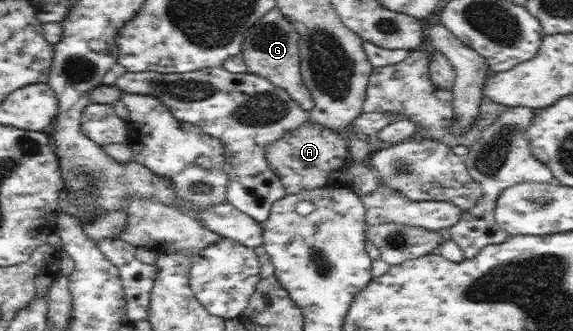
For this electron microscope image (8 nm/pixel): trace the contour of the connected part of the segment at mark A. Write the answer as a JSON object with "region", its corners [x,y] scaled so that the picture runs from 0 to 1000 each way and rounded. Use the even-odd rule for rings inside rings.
{"region":[[[543,366],[494,408],[485,426],[469,432],[462,450],[462,477],[473,514],[492,547],[499,586],[548,574],[576,556],[572,529],[607,489],[607,465],[607,432],[593,399]]]}

